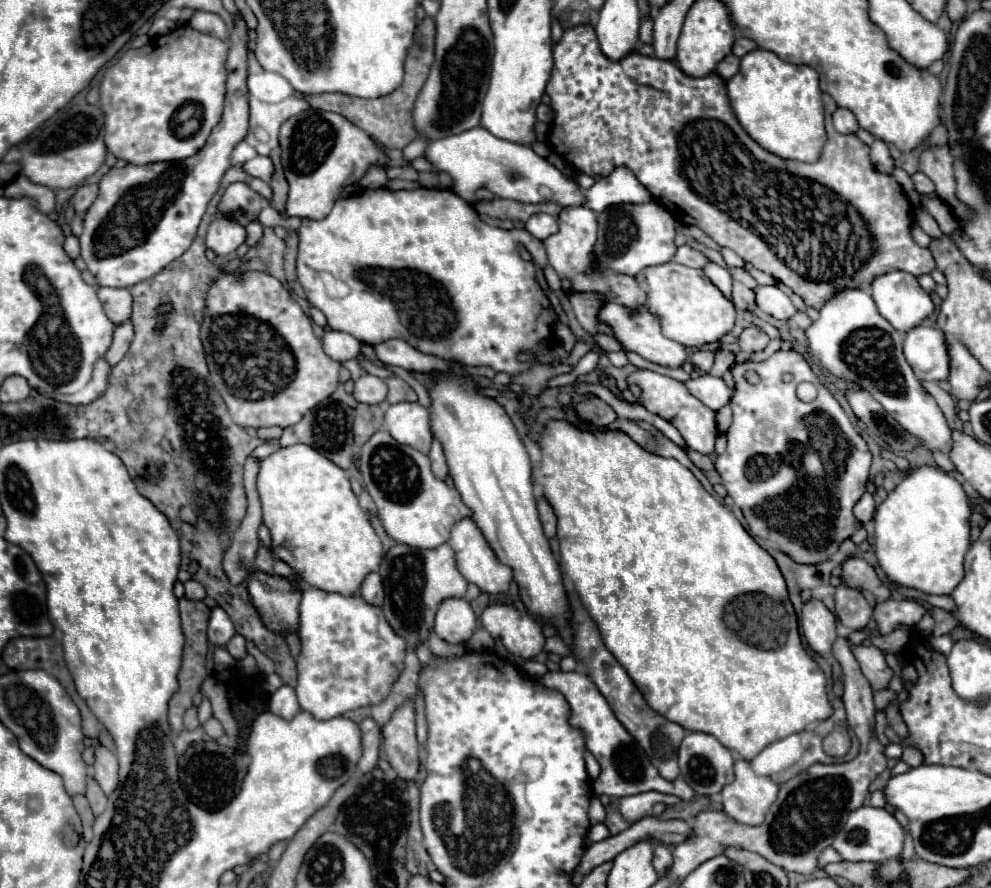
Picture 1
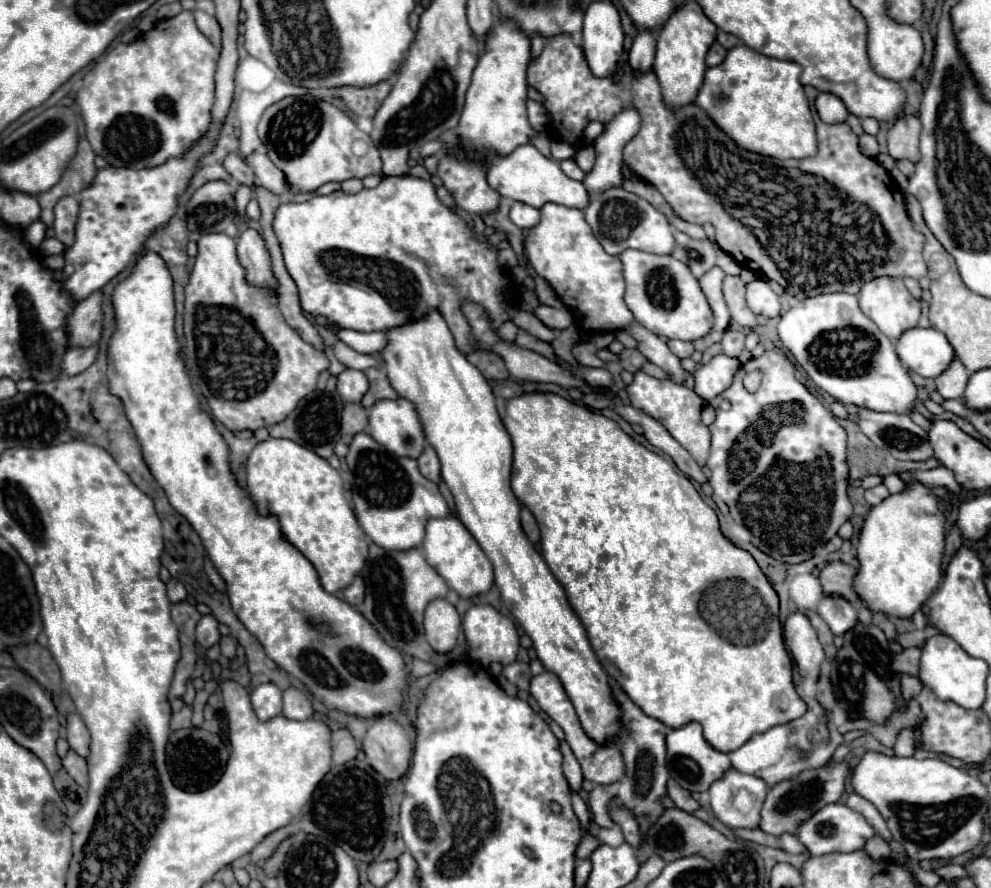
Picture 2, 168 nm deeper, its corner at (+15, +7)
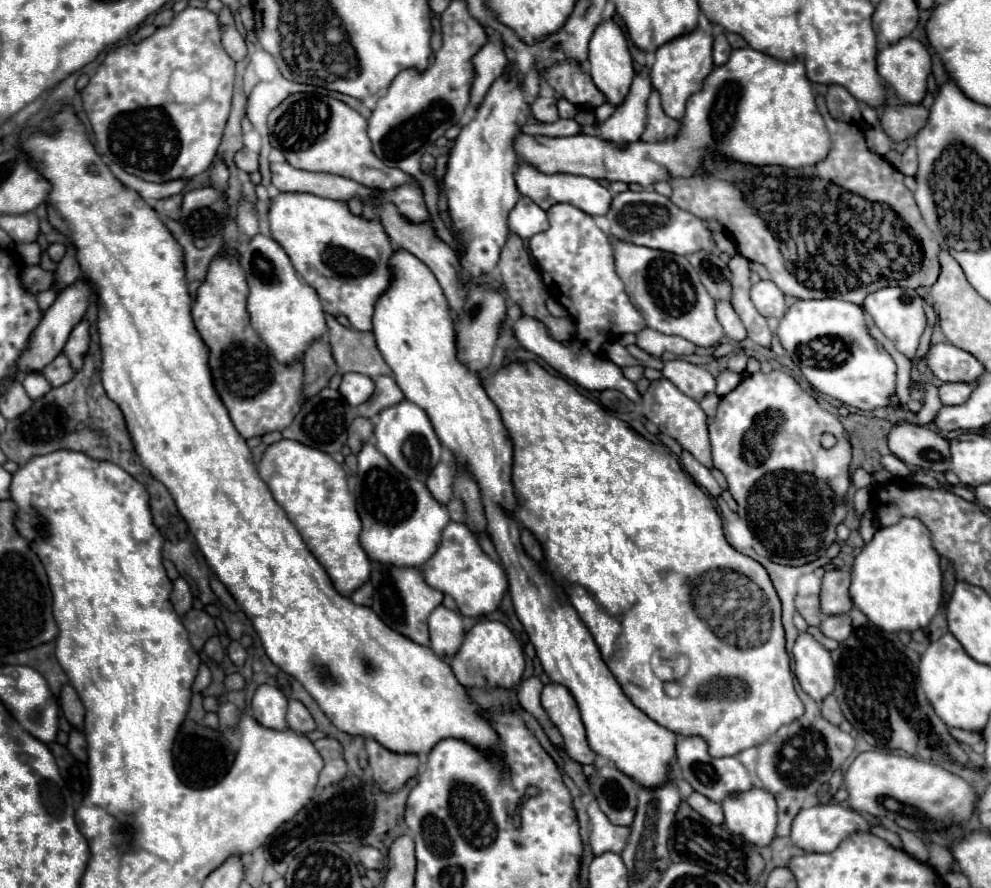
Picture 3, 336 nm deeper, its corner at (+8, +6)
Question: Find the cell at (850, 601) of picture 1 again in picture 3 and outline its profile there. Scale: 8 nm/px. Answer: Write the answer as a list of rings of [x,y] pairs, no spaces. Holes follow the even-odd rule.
[[[844,613],[844,615],[826,615],[826,617],[822,617],[820,631],[826,637],[836,639],[838,643],[842,643],[852,633],[852,619],[850,619],[848,613]]]

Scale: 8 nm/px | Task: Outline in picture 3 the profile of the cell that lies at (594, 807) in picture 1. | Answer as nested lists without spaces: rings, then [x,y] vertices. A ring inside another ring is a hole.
[[[532,675],[530,679],[526,679],[526,681],[522,681],[518,685],[518,703],[528,713],[532,713],[536,717],[536,721],[542,725],[544,733],[548,735],[550,743],[556,745],[556,747],[560,747],[560,749],[564,749],[564,739],[562,739],[560,731],[556,731],[554,723],[548,719],[548,715],[546,715],[546,711],[544,711],[544,707],[540,703],[540,691],[542,691],[542,681]]]

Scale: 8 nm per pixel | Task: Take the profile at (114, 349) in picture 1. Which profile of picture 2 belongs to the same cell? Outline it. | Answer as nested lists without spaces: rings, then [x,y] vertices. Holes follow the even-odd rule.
[[[97,346],[91,348],[69,348],[61,360],[61,372],[65,376],[75,376],[87,370],[97,356]]]

